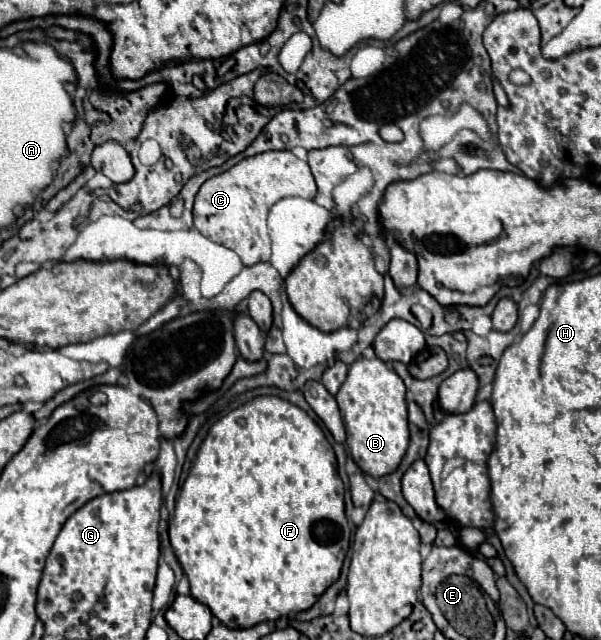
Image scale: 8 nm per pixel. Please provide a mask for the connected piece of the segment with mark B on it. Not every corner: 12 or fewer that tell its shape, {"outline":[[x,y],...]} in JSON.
{"outline":[[358,357],[336,393],[354,463],[392,473],[408,449],[406,385]]}

